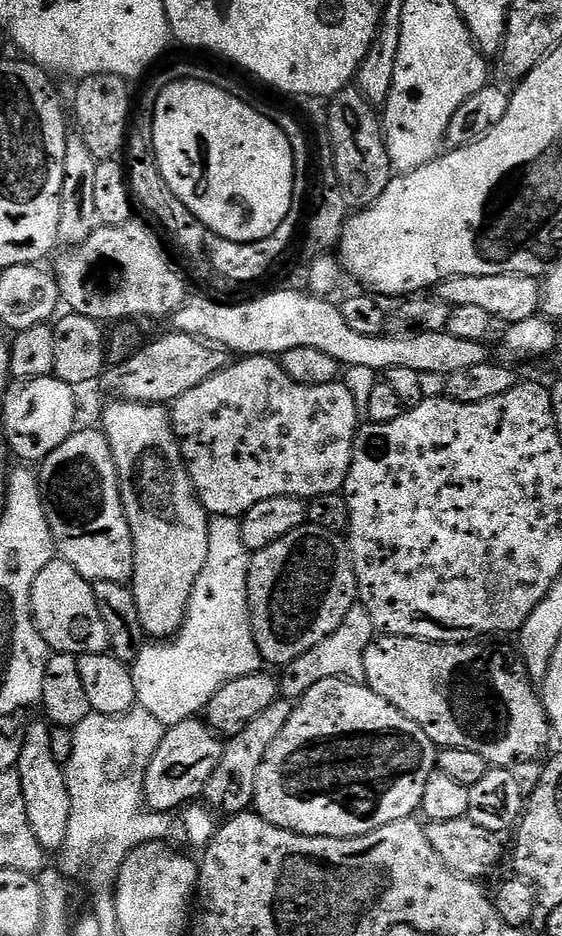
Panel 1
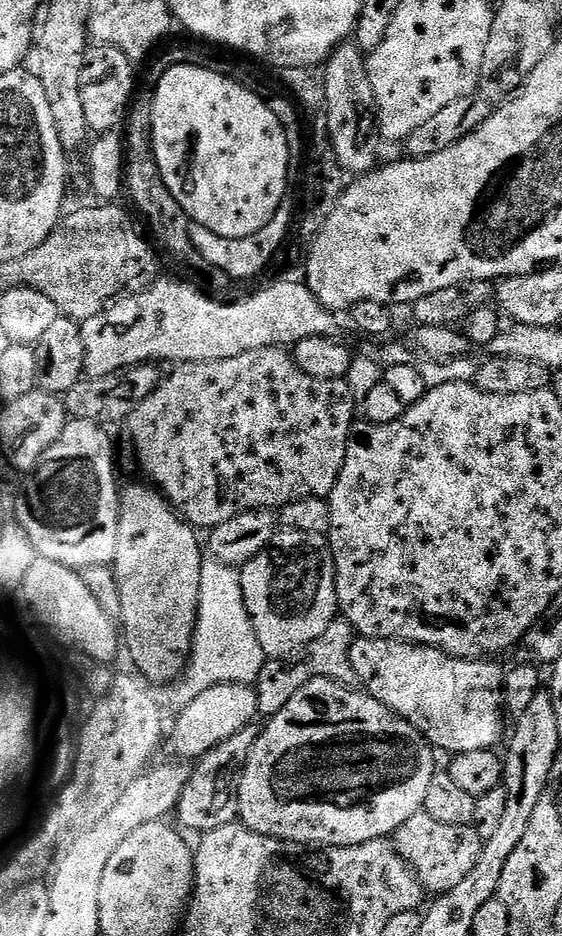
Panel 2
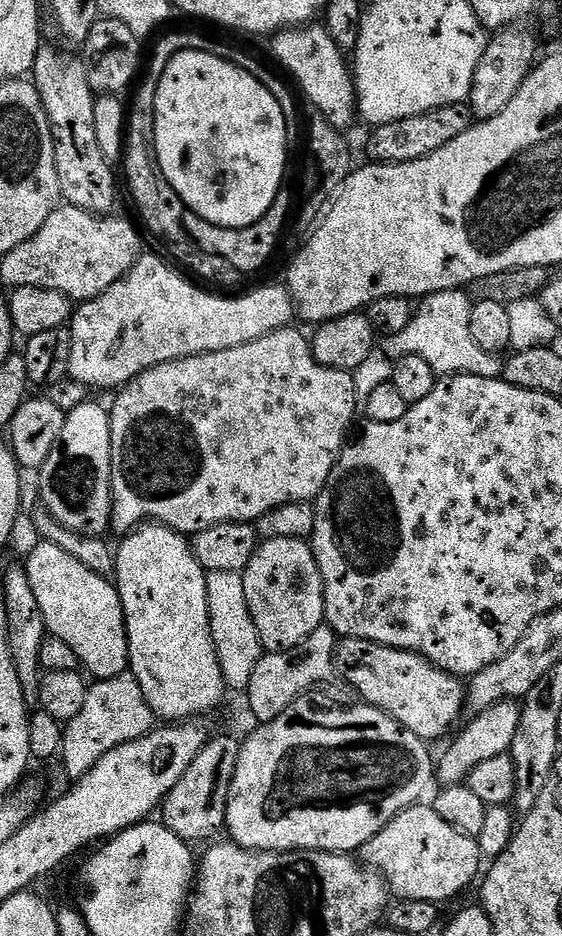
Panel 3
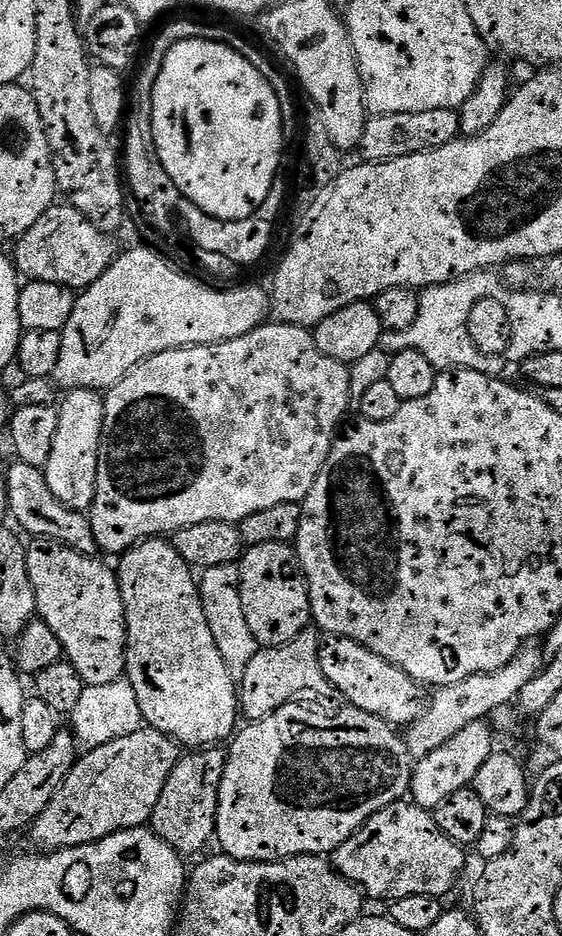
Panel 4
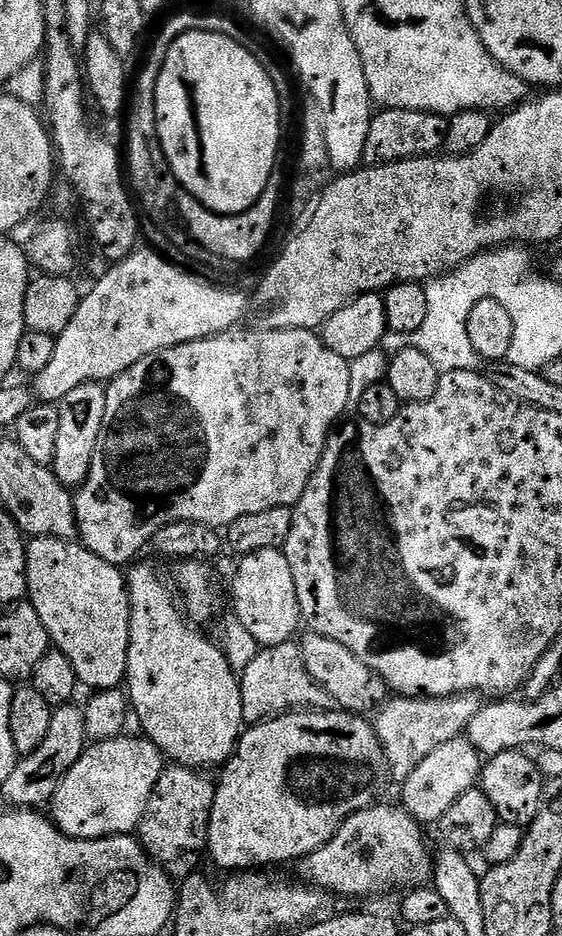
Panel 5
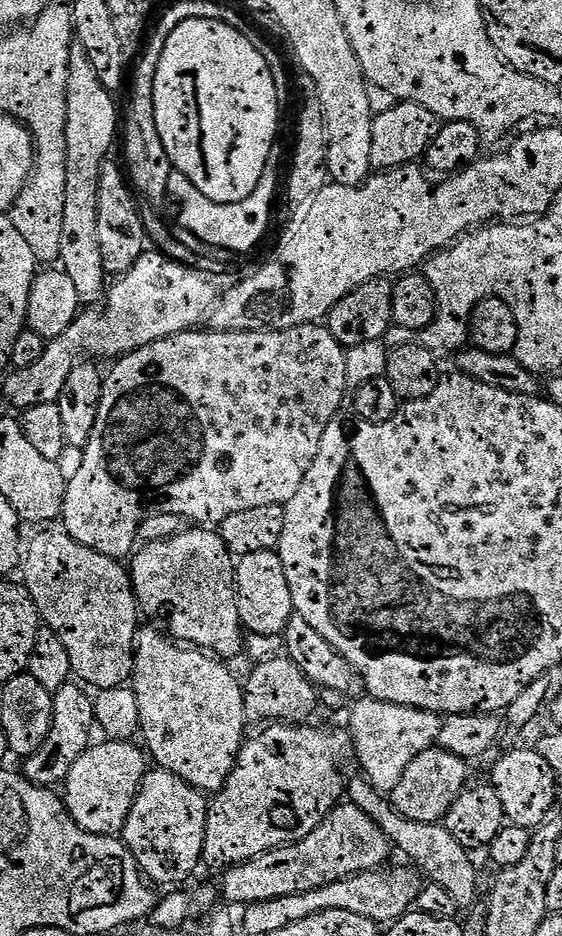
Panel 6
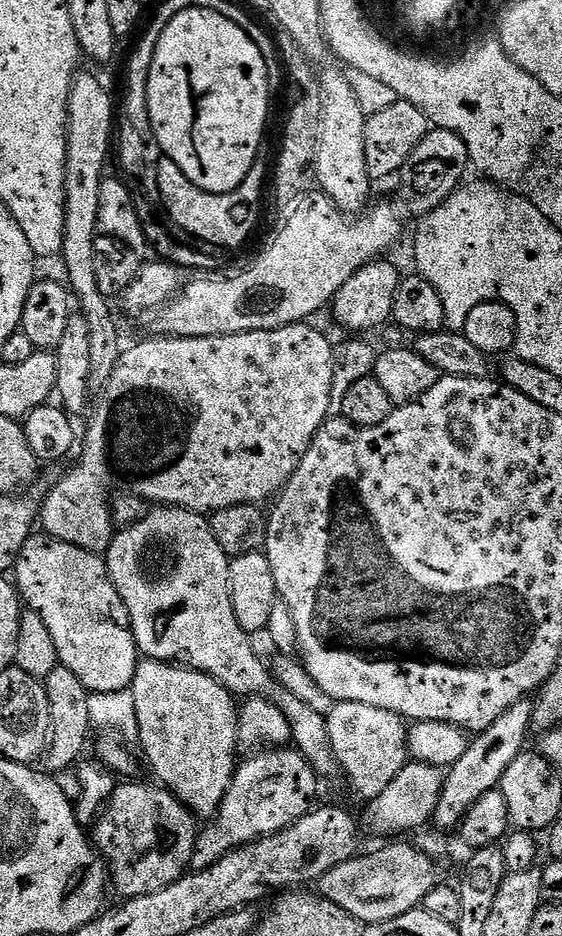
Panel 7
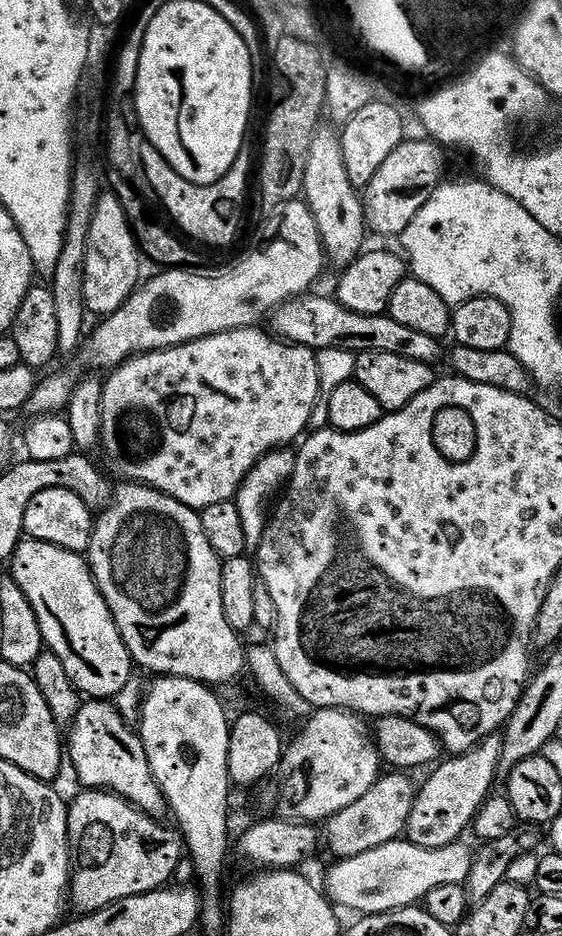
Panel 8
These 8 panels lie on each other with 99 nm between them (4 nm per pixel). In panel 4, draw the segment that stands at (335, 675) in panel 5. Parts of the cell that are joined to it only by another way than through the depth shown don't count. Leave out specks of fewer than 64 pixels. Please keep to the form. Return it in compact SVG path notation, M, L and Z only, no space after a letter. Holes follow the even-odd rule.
M334 636L325 639L320 645L320 662L322 674L329 683L339 690L349 705L366 714L374 714L393 726L409 726L415 722L426 709L425 689L398 666L386 658L380 658L366 646L350 638Z

